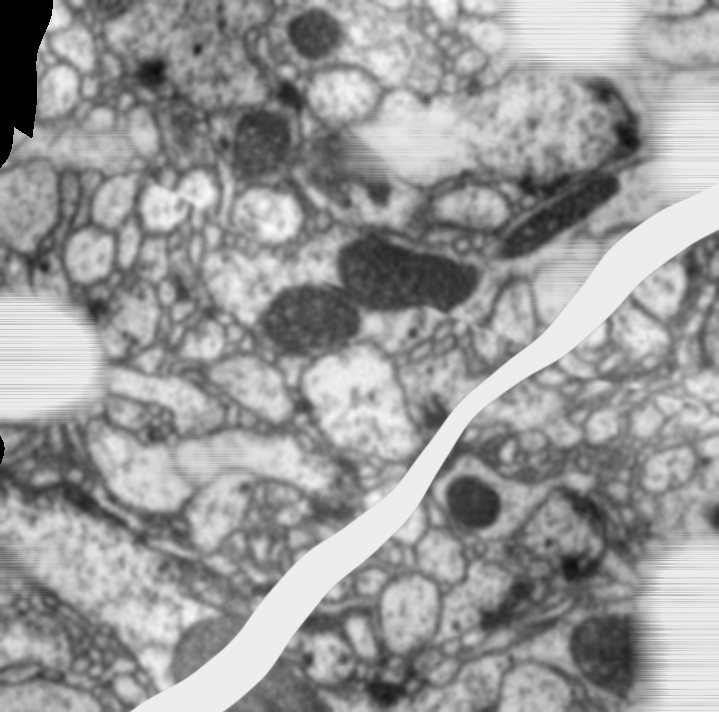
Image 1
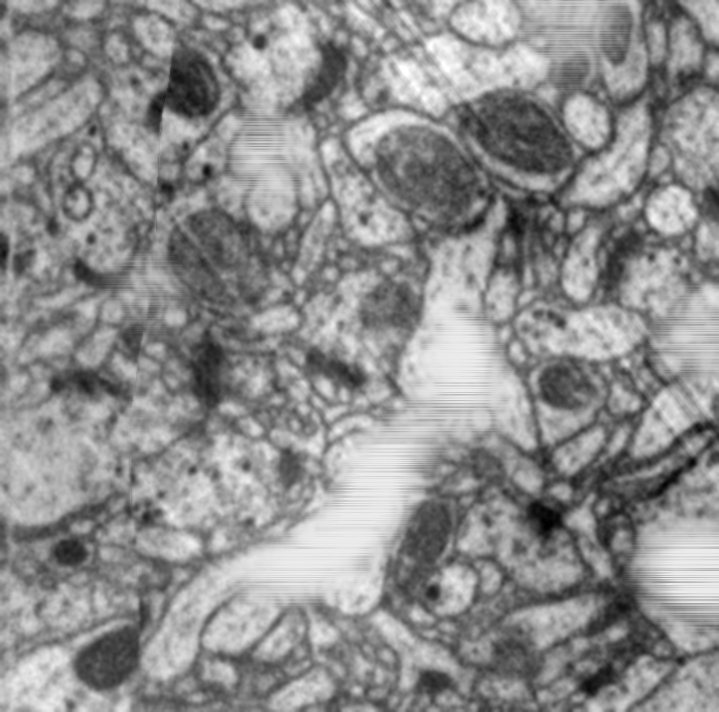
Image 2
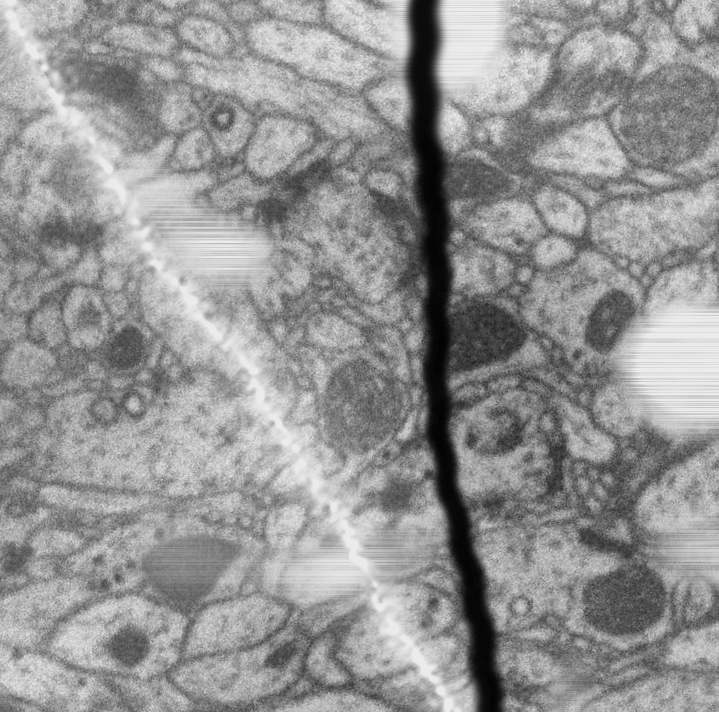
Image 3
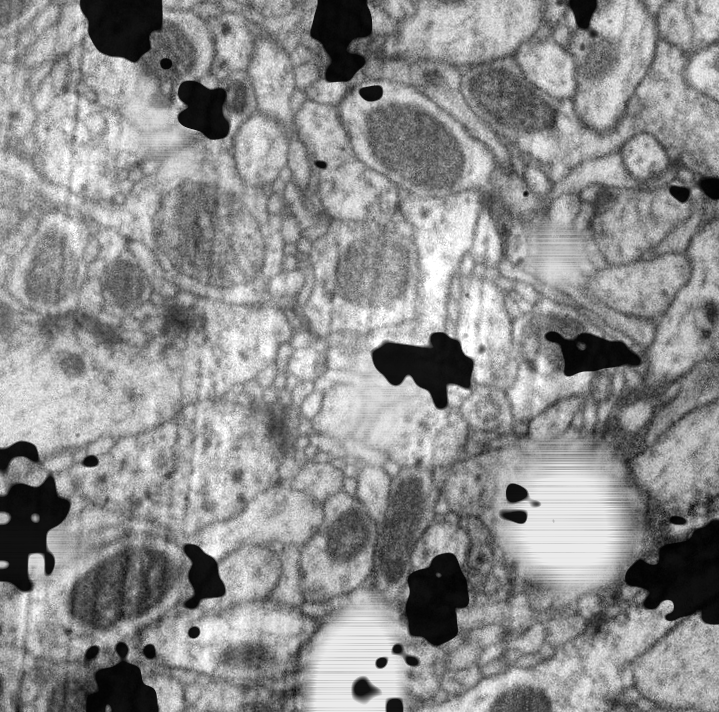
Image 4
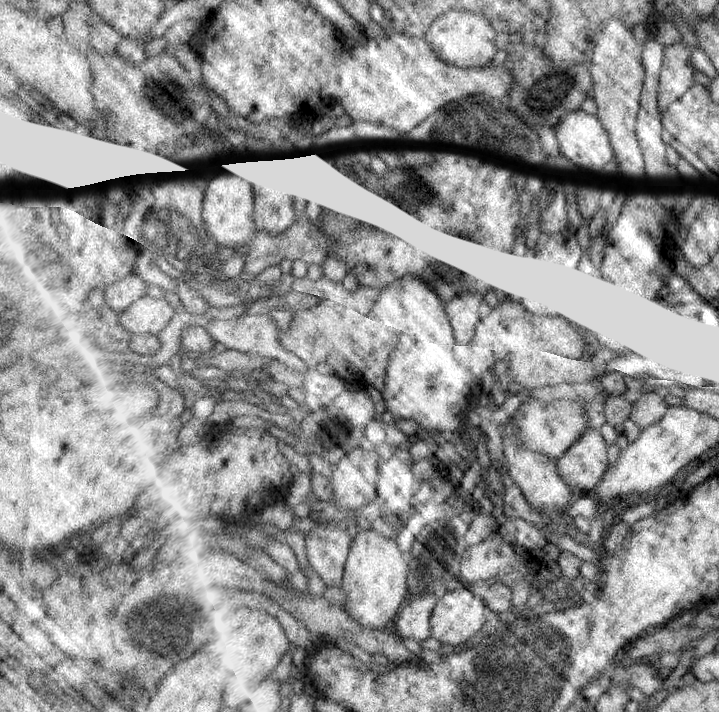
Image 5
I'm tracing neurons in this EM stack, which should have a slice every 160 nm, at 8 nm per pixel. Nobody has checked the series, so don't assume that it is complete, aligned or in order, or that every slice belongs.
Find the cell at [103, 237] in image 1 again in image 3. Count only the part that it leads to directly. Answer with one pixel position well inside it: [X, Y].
[567, 217]

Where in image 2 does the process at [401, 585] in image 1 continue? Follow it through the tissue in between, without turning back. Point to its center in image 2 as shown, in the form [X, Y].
[356, 587]

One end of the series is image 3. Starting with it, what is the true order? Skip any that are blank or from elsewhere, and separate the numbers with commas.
3, 4, 2, 5, 1

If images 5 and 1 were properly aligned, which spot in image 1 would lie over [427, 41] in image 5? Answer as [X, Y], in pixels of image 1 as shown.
[376, 89]

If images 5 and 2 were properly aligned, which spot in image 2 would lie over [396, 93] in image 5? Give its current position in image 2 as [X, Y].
[418, 80]

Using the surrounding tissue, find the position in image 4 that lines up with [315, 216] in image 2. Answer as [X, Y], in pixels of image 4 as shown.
[295, 181]

